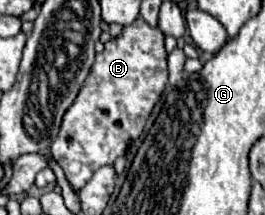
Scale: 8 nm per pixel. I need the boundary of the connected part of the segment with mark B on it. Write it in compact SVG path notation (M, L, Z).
M137 18L133 24L123 26L121 36L105 42L105 50L95 56L95 64L75 102L65 112L59 134L51 144L51 156L65 170L75 192L91 180L97 168L125 156L131 142L143 132L167 84L167 50L163 40L165 36L159 28L151 28L143 18Z

